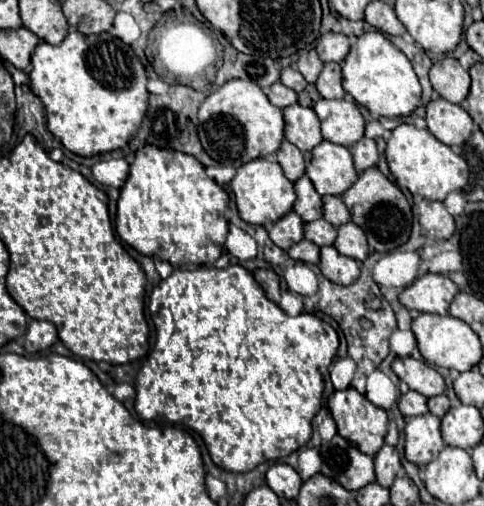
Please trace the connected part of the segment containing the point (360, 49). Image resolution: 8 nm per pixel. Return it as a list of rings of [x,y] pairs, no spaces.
[[[381,32],[361,34],[341,66],[343,90],[349,92],[355,98],[355,102],[365,106],[371,114],[395,118],[407,116],[419,106],[421,86],[413,72],[413,66],[407,60],[407,56],[385,38],[385,34]]]

